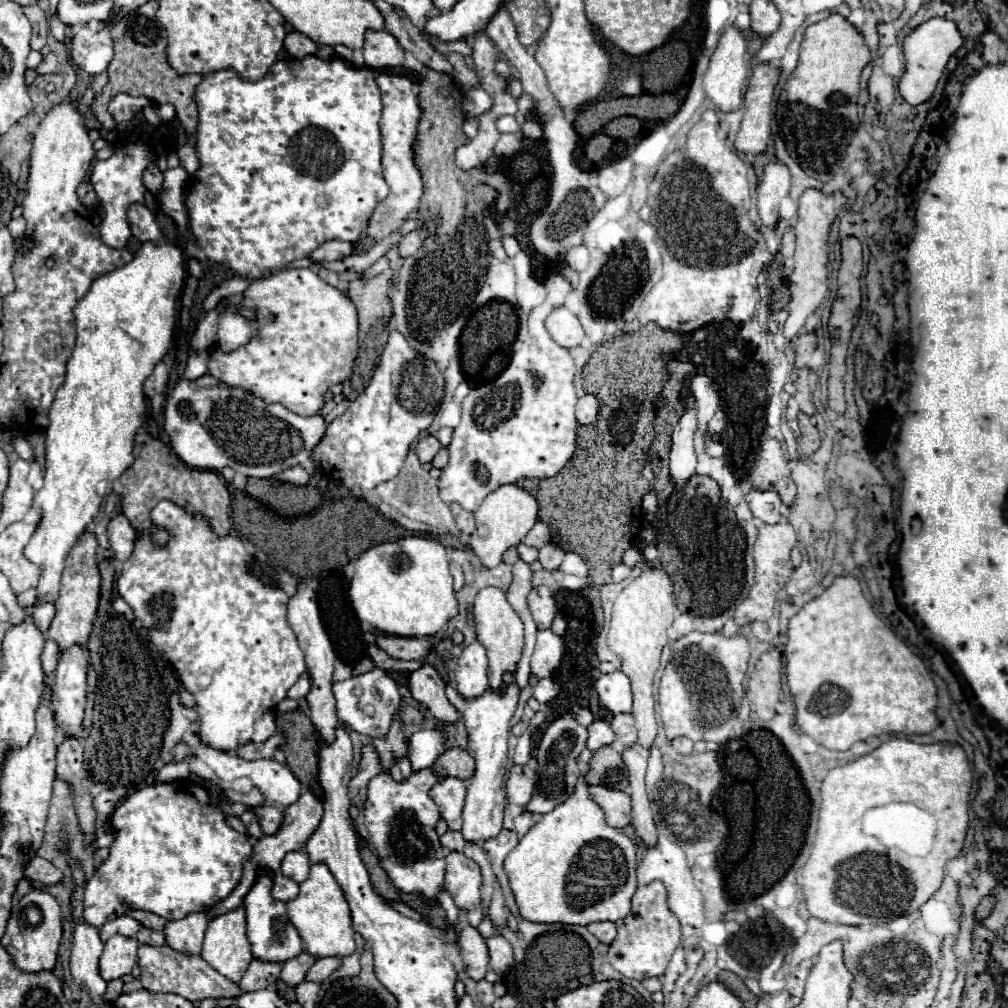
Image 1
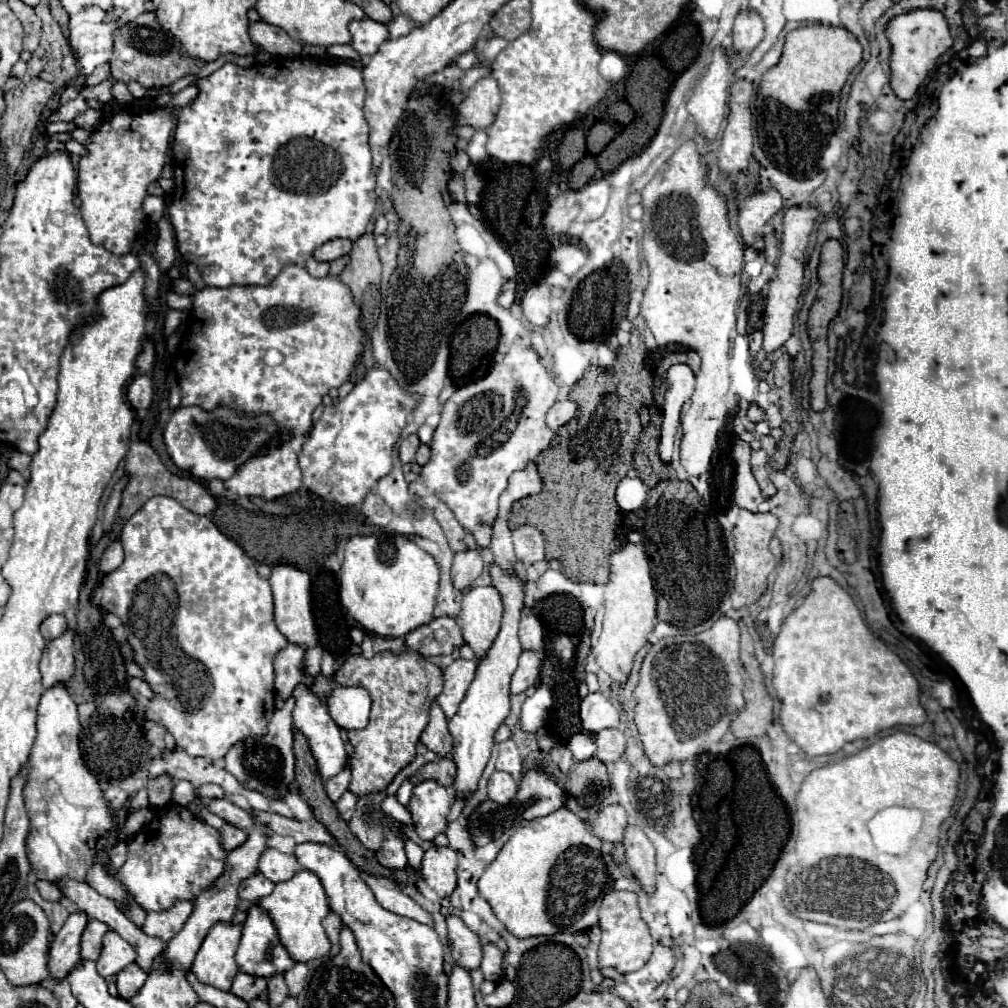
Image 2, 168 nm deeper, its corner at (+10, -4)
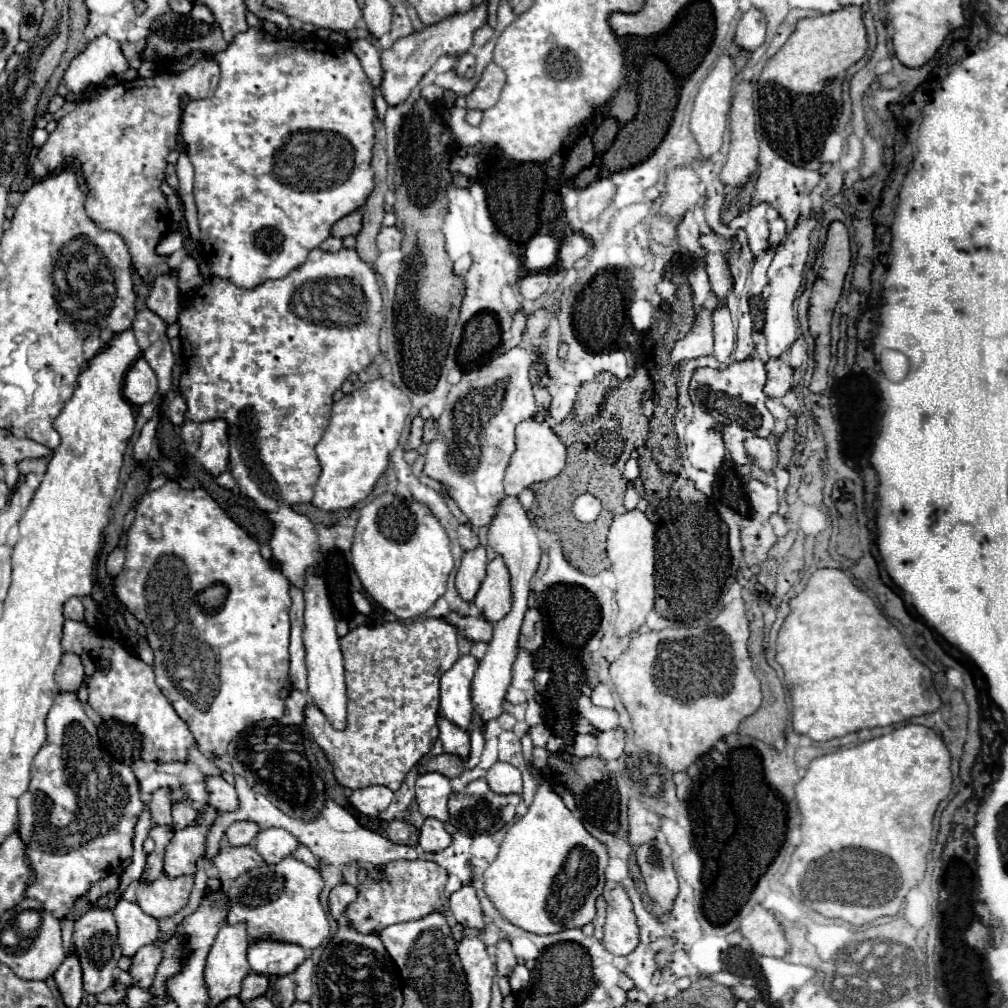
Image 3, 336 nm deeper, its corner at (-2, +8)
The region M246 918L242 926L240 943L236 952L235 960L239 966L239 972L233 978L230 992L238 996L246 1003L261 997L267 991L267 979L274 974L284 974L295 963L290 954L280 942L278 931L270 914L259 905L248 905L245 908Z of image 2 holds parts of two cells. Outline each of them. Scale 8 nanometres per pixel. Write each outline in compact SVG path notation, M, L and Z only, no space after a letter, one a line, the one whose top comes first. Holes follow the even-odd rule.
M248 905L245 908L246 918L242 926L240 943L236 952L235 960L239 966L239 971L252 976L264 977L268 979L274 974L284 974L295 963L290 954L280 942L278 931L274 926L274 921L270 914L259 905Z
M239 971L233 978L230 992L246 1003L261 997L267 991L267 979Z

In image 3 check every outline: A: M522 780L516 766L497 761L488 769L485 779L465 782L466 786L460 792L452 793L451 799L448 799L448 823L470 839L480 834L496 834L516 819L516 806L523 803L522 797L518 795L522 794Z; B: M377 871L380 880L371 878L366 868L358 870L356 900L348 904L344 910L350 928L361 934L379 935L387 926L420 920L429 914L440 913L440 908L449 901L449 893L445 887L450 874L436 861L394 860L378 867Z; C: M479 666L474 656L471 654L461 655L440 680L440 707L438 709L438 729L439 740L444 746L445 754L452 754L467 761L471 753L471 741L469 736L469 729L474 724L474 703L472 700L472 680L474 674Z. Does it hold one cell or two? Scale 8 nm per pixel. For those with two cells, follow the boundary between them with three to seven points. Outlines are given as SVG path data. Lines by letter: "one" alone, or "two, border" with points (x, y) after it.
A: two, border (485, 779), (487, 785), (496, 793), (501, 795), (513, 793), (517, 795)
B: one
C: two, border (439, 716), (445, 717), (455, 725), (468, 731)

